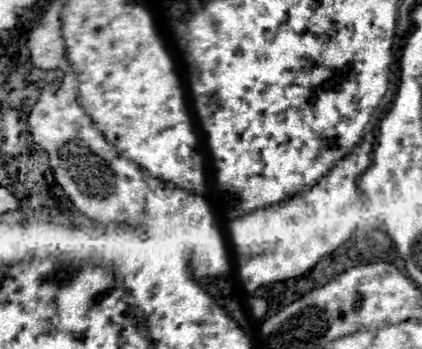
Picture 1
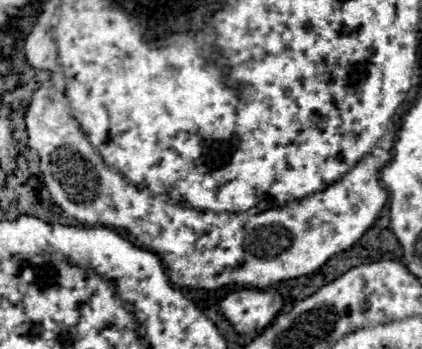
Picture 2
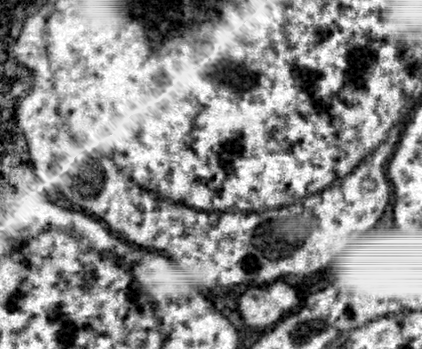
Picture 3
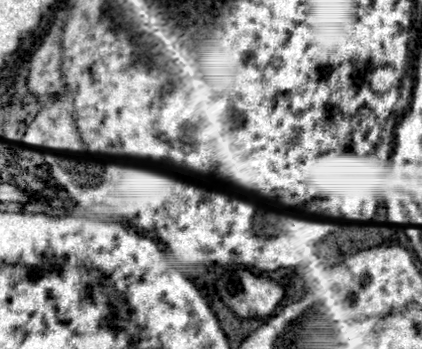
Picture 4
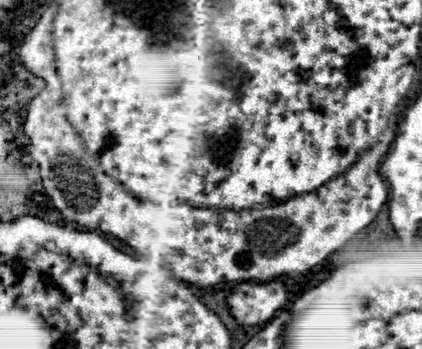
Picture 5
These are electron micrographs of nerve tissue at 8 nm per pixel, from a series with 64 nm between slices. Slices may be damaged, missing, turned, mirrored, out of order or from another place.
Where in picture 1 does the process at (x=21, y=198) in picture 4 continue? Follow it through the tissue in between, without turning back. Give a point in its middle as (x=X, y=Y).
(x=0, y=200)

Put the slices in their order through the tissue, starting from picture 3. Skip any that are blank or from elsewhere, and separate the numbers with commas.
3, 5, 2, 1, 4

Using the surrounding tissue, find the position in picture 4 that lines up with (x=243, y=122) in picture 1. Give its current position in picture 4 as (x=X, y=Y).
(x=260, y=139)

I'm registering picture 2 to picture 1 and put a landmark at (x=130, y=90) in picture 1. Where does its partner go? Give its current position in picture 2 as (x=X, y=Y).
(x=117, y=95)

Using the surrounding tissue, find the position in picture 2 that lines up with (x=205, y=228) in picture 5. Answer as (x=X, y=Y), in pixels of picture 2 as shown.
(x=204, y=235)

